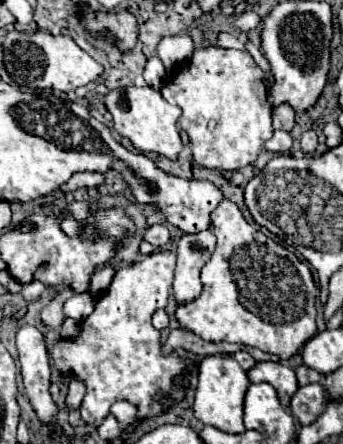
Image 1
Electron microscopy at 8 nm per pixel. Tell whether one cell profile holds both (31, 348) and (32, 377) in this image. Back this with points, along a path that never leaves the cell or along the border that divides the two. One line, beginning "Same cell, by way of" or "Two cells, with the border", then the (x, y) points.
Same cell, by way of (29, 363)

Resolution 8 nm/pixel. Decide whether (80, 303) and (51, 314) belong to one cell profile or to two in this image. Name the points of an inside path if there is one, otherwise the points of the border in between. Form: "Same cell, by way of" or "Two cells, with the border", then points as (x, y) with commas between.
Two cells, with the border (66, 317), (62, 311), (64, 301), (67, 298), (74, 296), (76, 293)

